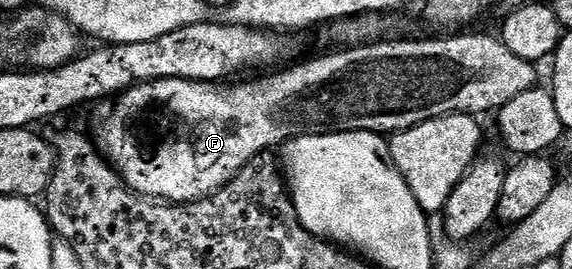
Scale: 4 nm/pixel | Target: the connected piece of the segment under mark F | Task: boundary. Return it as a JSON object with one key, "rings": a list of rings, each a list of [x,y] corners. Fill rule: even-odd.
{"rings":[[[458,32],[453,36],[430,36],[434,38],[426,38],[423,42],[390,42],[394,40],[383,40],[376,42],[368,46],[355,46],[353,48],[342,48],[337,52],[338,54],[326,54],[323,58],[314,58],[311,62],[302,62],[299,66],[294,66],[291,70],[286,70],[283,74],[274,74],[271,78],[262,78],[259,82],[242,82],[239,86],[230,86],[234,84],[219,84],[217,82],[193,82],[192,80],[180,80],[179,78],[173,78],[172,80],[156,80],[155,82],[139,82],[136,86],[131,86],[129,89],[122,91],[117,95],[116,101],[118,103],[114,106],[114,111],[106,118],[106,123],[99,128],[99,138],[96,138],[96,145],[103,155],[108,159],[111,166],[118,171],[122,181],[134,191],[135,194],[141,194],[143,198],[149,198],[151,200],[161,200],[167,204],[181,204],[183,202],[199,202],[202,198],[208,198],[210,195],[215,194],[216,191],[226,186],[236,175],[247,166],[251,160],[256,157],[257,154],[267,153],[271,148],[281,147],[284,142],[293,142],[296,138],[303,138],[304,136],[312,136],[313,134],[347,134],[353,130],[369,130],[375,134],[381,134],[383,136],[393,135],[400,130],[407,130],[413,126],[418,126],[422,122],[427,122],[433,118],[442,118],[445,114],[469,114],[471,116],[483,116],[491,110],[491,112],[497,112],[502,109],[504,104],[508,104],[508,100],[516,100],[516,96],[520,96],[520,92],[528,92],[535,89],[539,85],[538,74],[536,71],[535,63],[524,60],[520,56],[516,56],[516,52],[508,52],[508,48],[503,44],[501,37],[494,36],[489,38],[486,34],[470,34],[474,32]]]}

